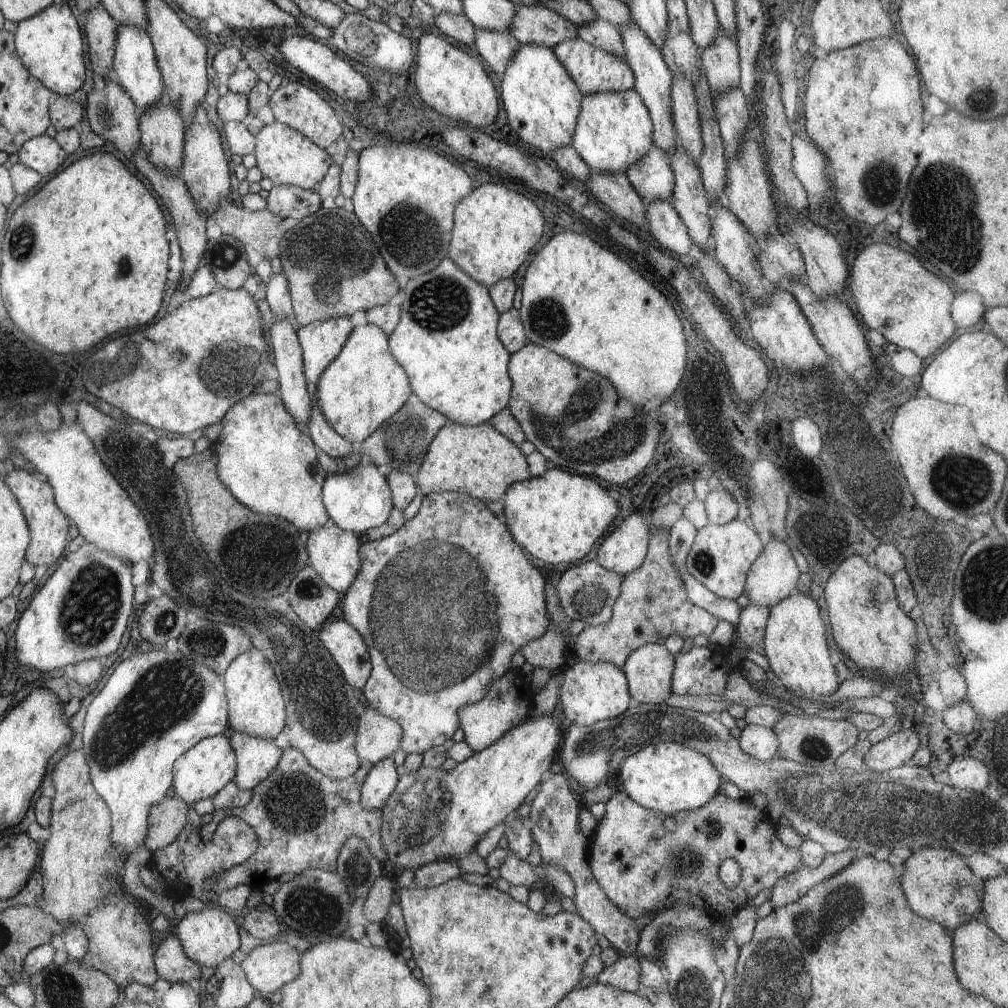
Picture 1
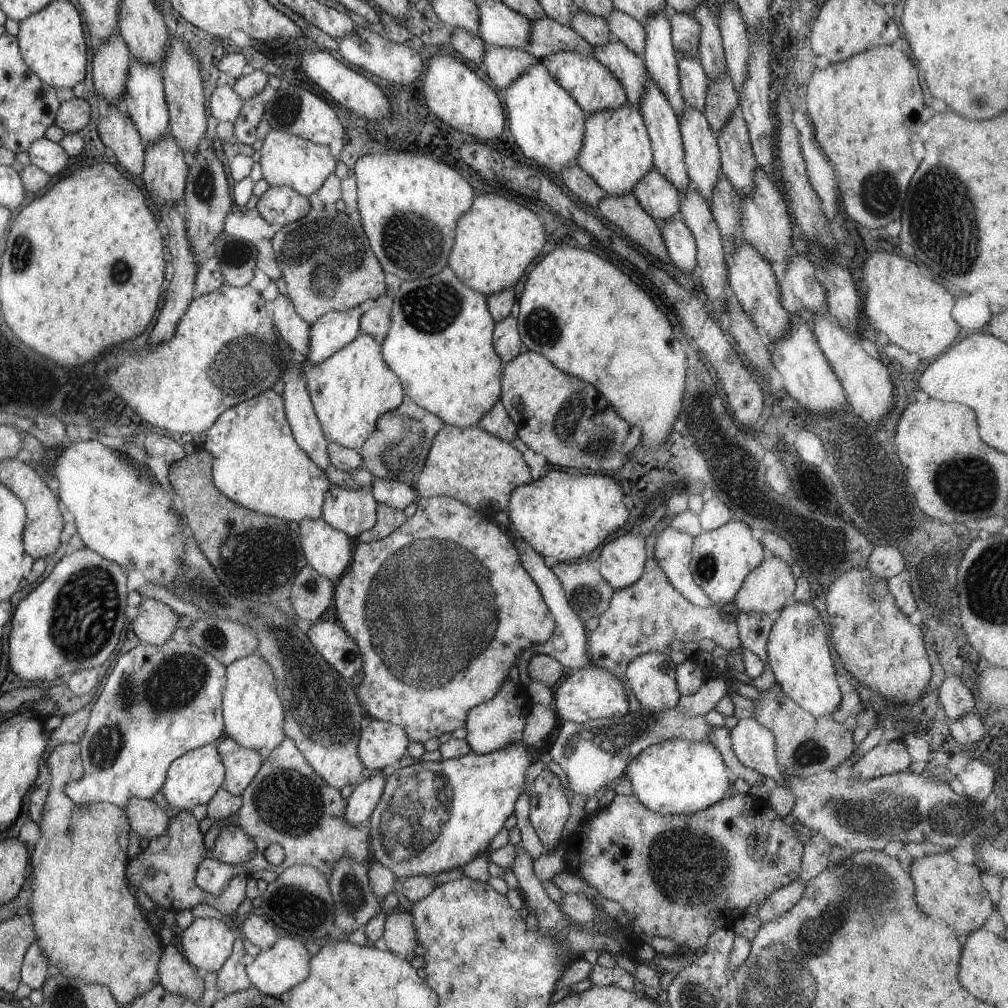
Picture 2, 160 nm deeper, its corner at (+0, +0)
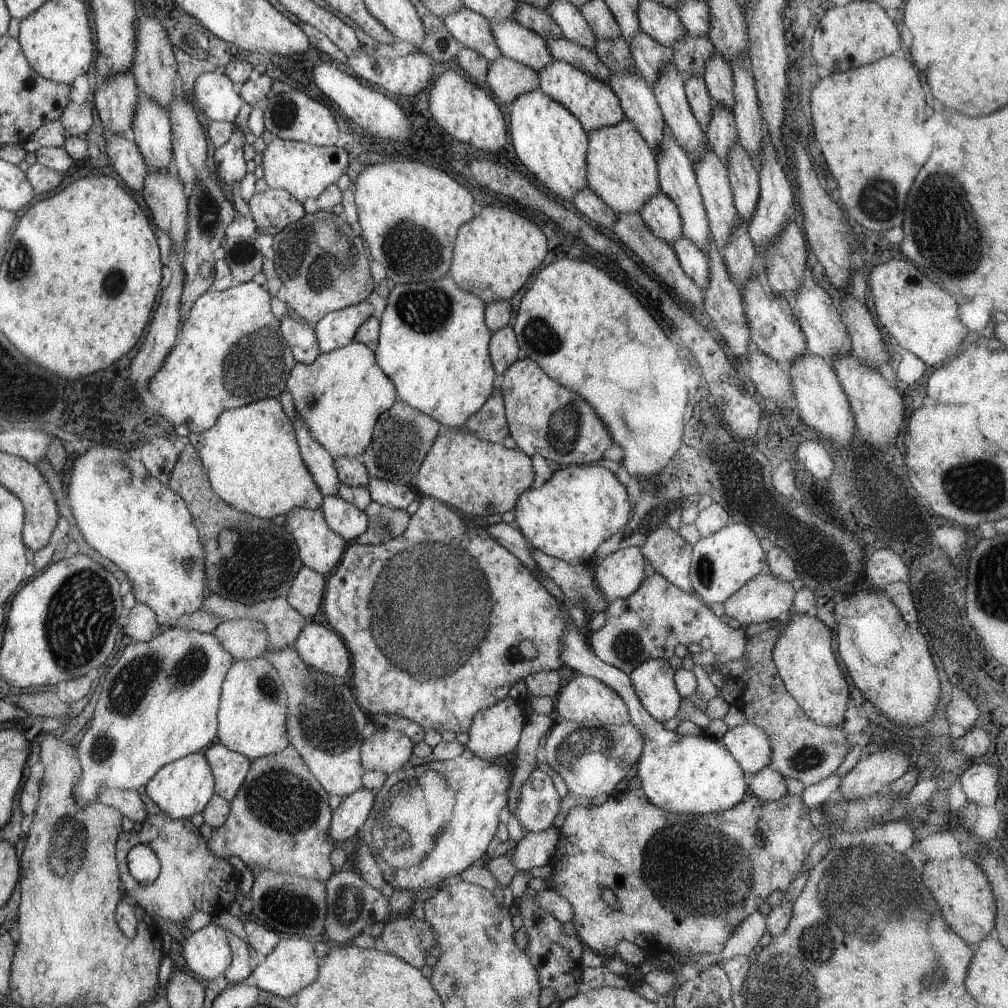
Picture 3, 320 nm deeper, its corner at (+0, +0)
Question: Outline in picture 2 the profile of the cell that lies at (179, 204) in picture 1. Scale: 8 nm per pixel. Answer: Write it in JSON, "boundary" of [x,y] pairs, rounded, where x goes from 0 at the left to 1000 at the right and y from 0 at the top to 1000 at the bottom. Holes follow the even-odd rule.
{"boundary":[[[163,203],[159,205],[158,208],[159,216],[161,217],[162,222],[167,227],[167,230],[169,230],[168,240],[169,248],[171,248],[170,254],[172,254],[170,260],[171,264],[173,265],[173,274],[171,274],[171,278],[167,279],[168,282],[165,287],[165,296],[161,301],[160,311],[157,312],[157,315],[155,315],[155,321],[153,321],[151,329],[149,329],[147,336],[149,344],[154,344],[159,340],[168,338],[172,334],[176,321],[183,313],[187,303],[192,297],[192,277],[195,268],[197,267],[186,235],[185,222],[183,222],[183,217],[176,209],[177,205],[173,203]]]}

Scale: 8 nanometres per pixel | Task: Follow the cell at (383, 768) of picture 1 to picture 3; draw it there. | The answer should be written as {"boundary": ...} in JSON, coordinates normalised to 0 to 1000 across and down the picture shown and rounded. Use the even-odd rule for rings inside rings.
{"boundary":[[[362,781],[342,791],[330,805],[330,814],[327,818],[329,835],[337,838],[355,831],[357,821],[369,806],[372,794],[373,787]]]}

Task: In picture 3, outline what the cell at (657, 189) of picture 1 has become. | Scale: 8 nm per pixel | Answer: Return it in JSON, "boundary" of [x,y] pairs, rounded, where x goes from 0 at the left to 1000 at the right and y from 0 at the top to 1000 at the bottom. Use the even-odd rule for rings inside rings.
{"boundary":[[[657,189],[649,191],[649,194],[634,208],[634,212],[645,230],[666,245],[678,234],[674,208]]]}

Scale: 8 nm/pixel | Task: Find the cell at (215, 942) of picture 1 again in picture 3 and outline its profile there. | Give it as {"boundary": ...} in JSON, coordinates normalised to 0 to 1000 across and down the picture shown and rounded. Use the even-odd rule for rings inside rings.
{"boundary":[[[212,917],[188,927],[181,940],[186,959],[205,974],[220,968],[231,952],[224,925]]]}

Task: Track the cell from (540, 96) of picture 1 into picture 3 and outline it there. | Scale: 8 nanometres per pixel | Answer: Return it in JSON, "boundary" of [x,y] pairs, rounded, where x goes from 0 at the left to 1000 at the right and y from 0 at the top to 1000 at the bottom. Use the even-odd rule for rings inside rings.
{"boundary":[[[532,89],[520,92],[510,98],[506,103],[506,141],[512,149],[514,159],[522,165],[522,169],[530,175],[532,181],[545,190],[552,198],[564,198],[567,200],[570,192],[582,186],[582,143],[584,137],[573,118],[555,101],[544,97],[538,90]]]}

